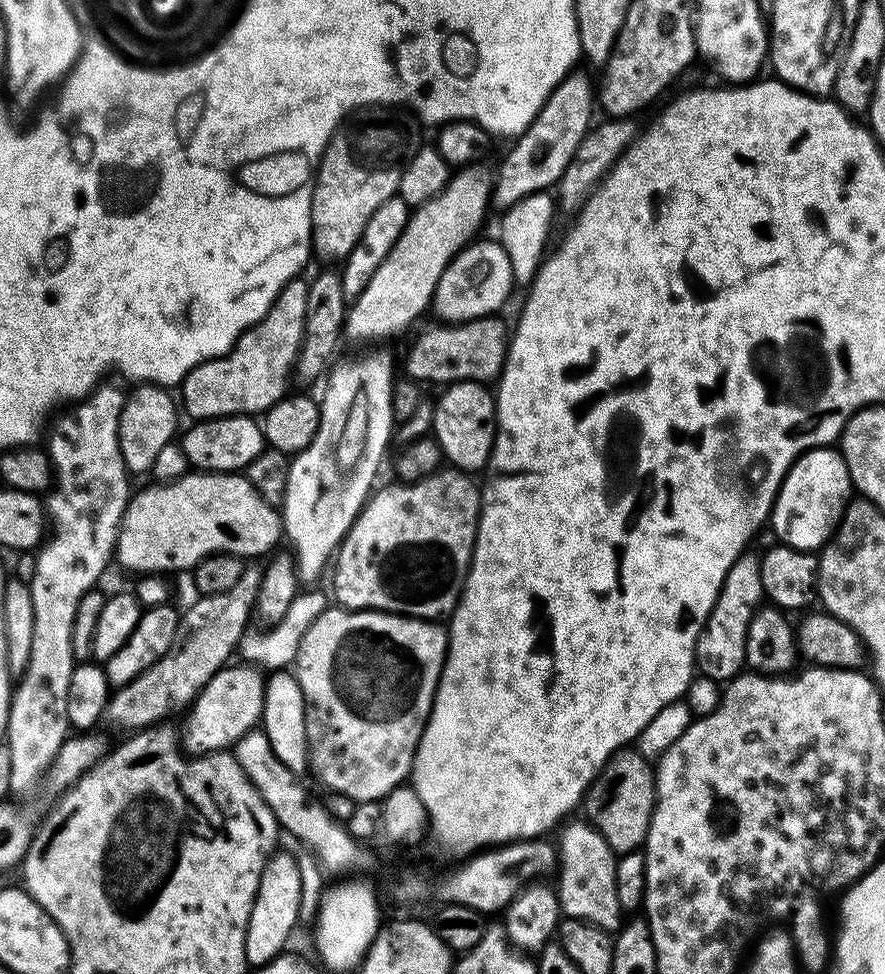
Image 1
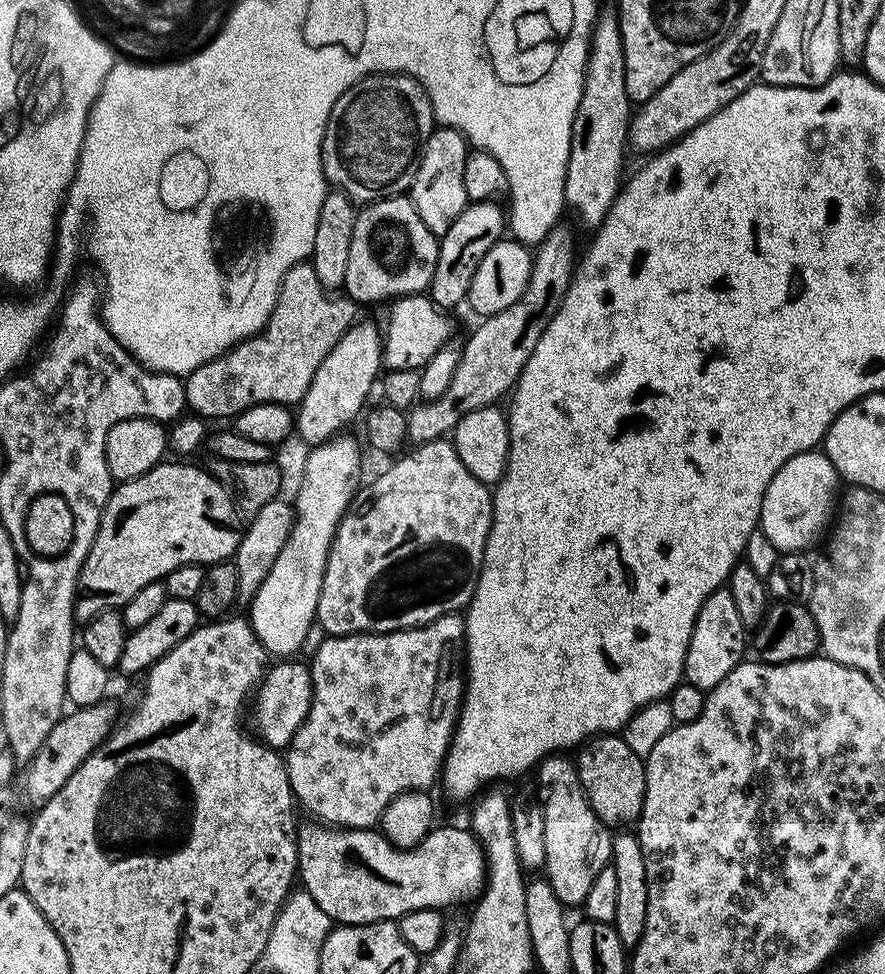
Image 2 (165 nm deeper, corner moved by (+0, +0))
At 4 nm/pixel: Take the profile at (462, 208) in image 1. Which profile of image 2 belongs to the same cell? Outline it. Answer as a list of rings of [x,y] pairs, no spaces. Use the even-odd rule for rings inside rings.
[[[363,322],[353,324],[346,334],[342,334],[342,338],[336,343],[334,350],[330,350],[330,354],[326,354],[326,358],[322,358],[322,366],[318,366],[306,394],[300,399],[294,412],[295,435],[297,437],[300,435],[308,446],[326,444],[329,440],[341,435],[347,429],[344,427],[356,415],[357,419],[365,411],[366,405],[369,403],[369,401],[367,402],[368,395],[372,392],[372,383],[375,380],[377,383],[378,377],[381,375],[383,359],[384,342],[381,329],[375,328],[372,324],[363,324]]]

